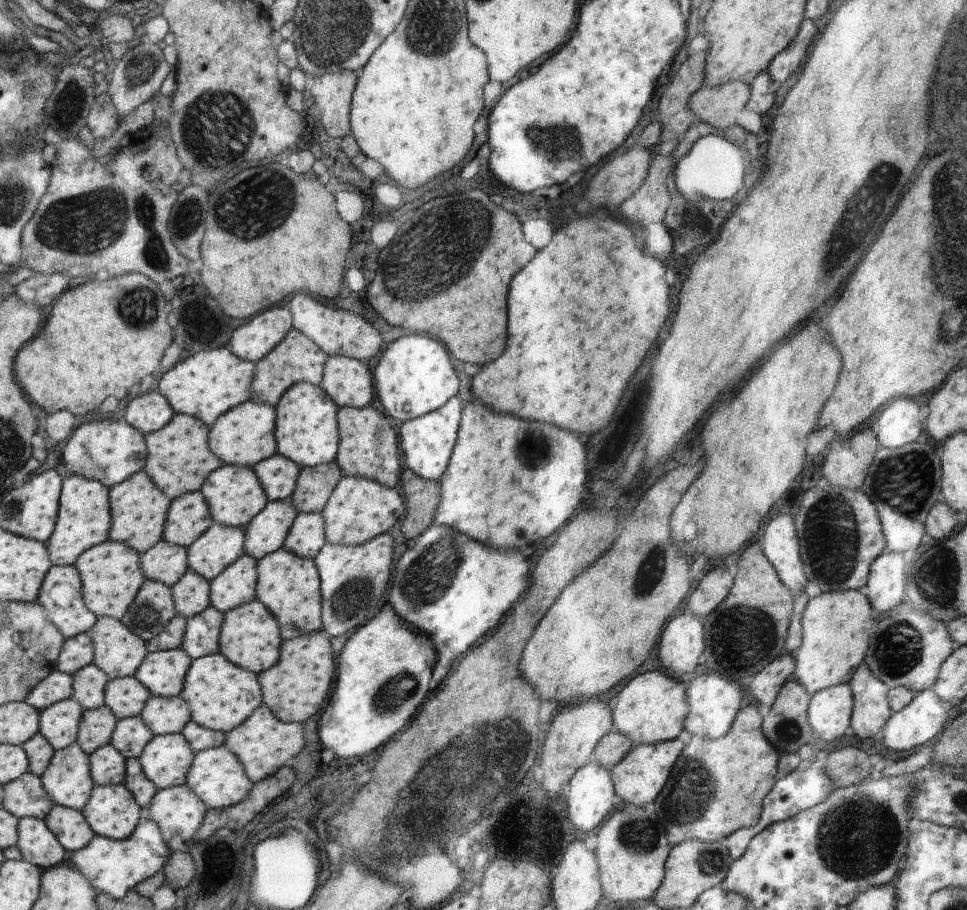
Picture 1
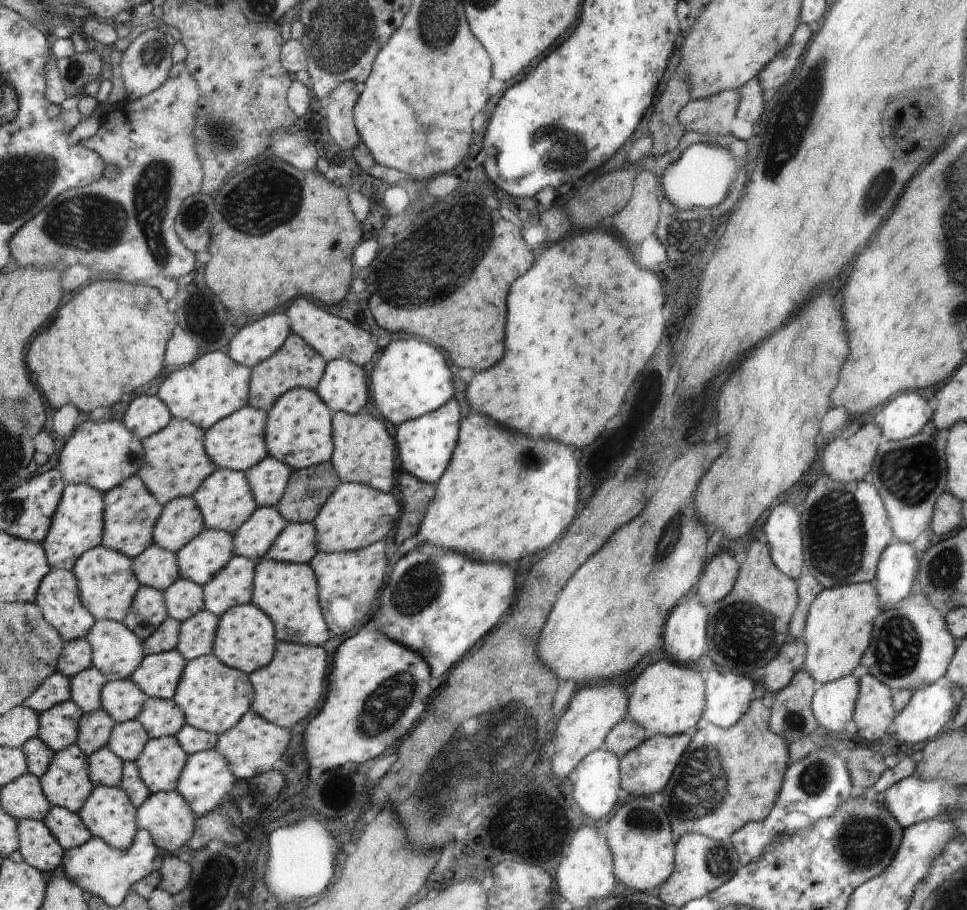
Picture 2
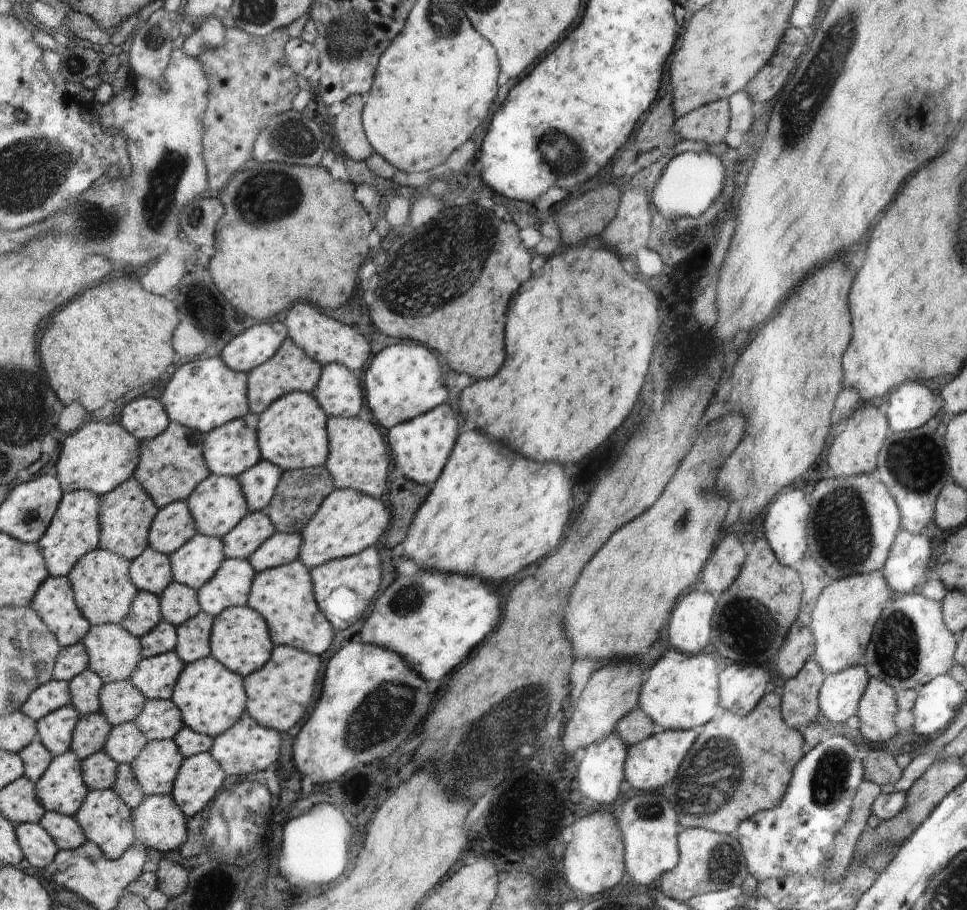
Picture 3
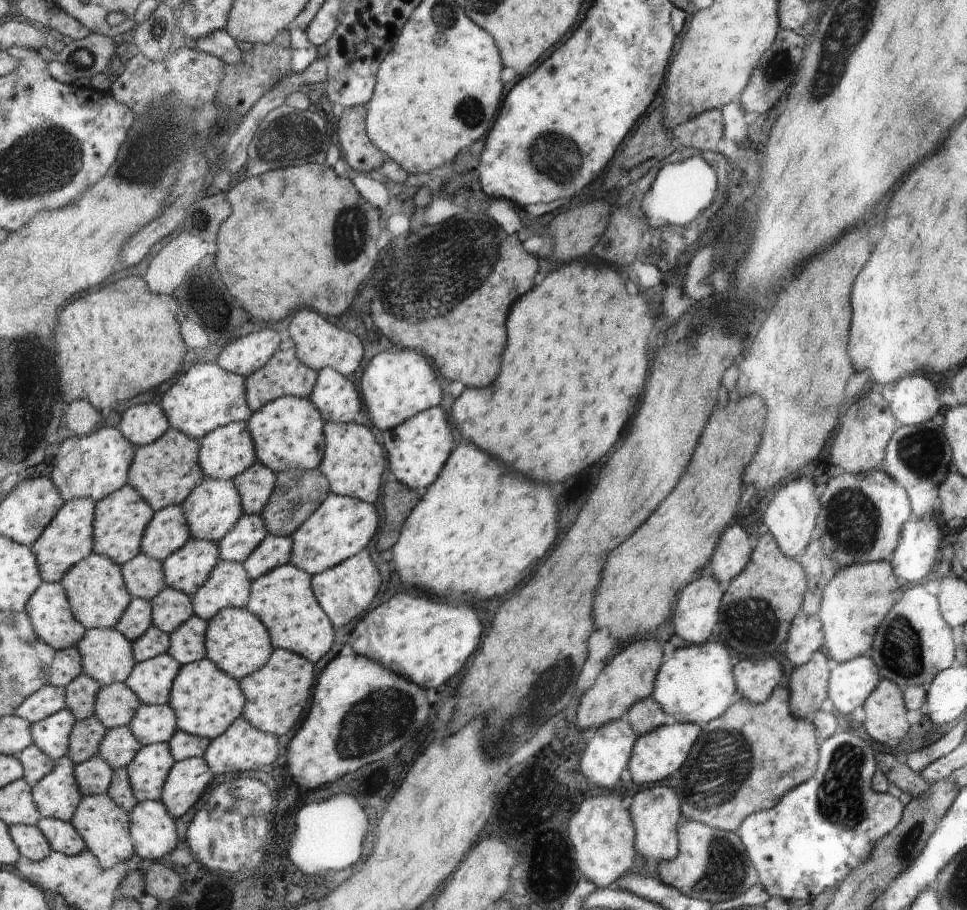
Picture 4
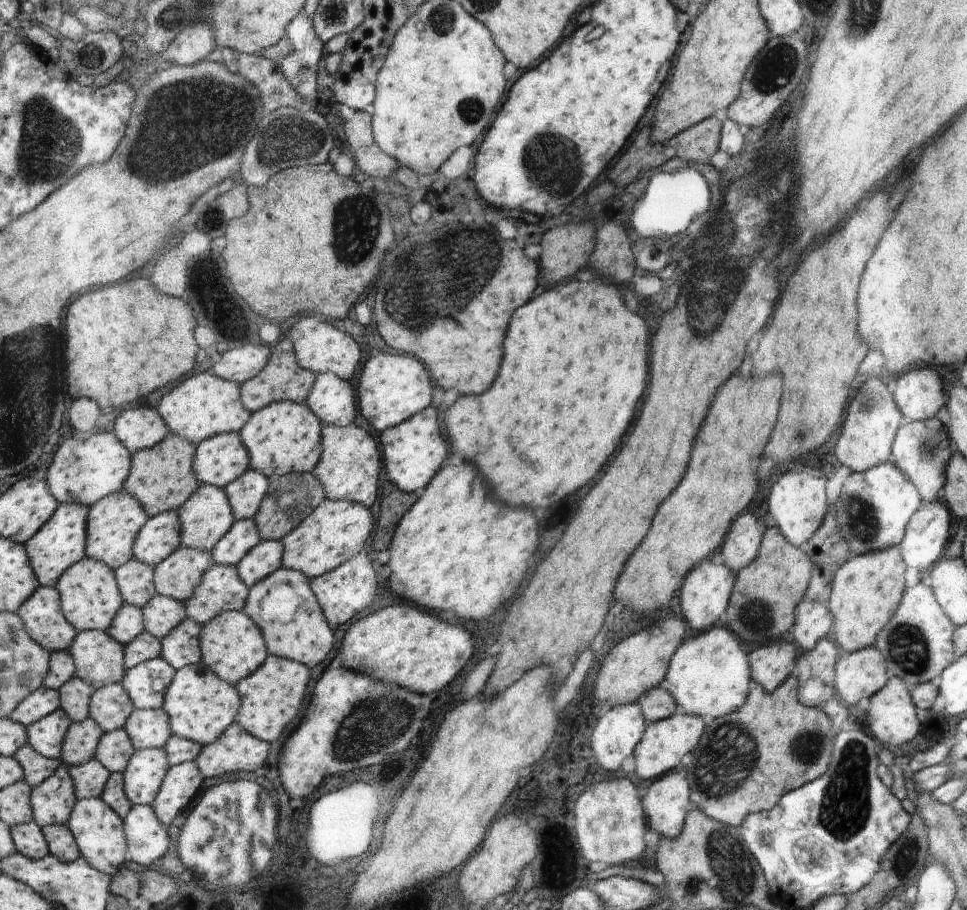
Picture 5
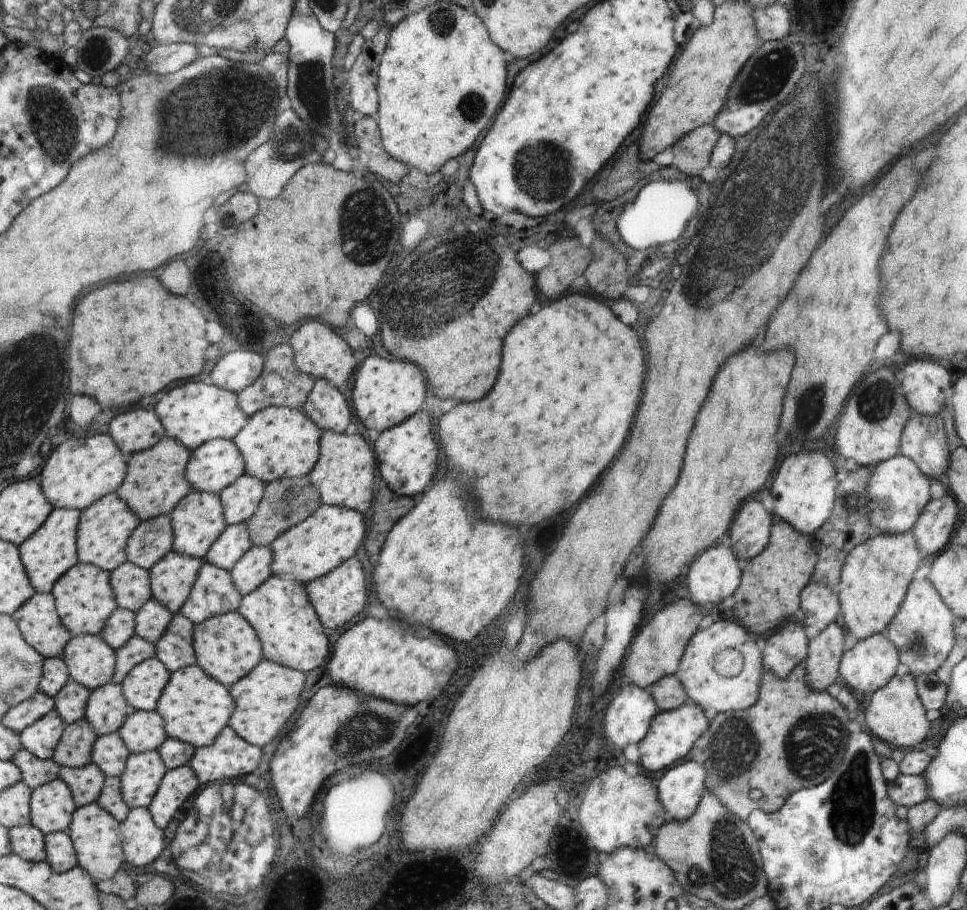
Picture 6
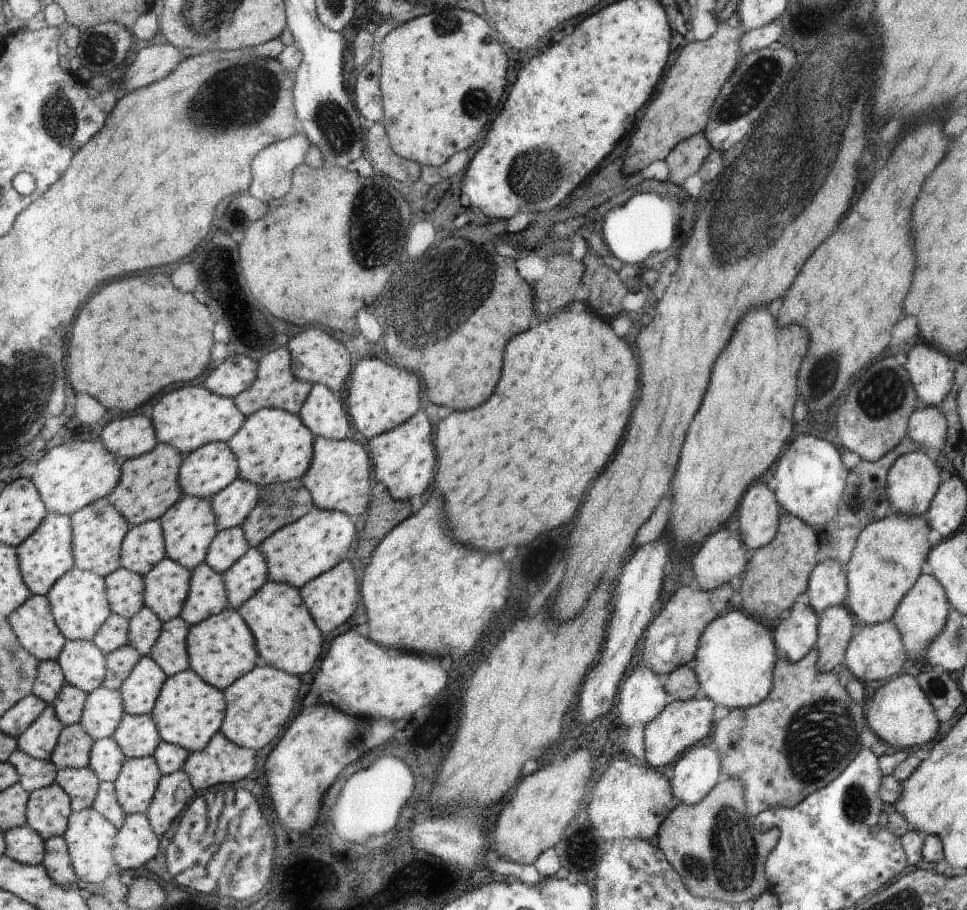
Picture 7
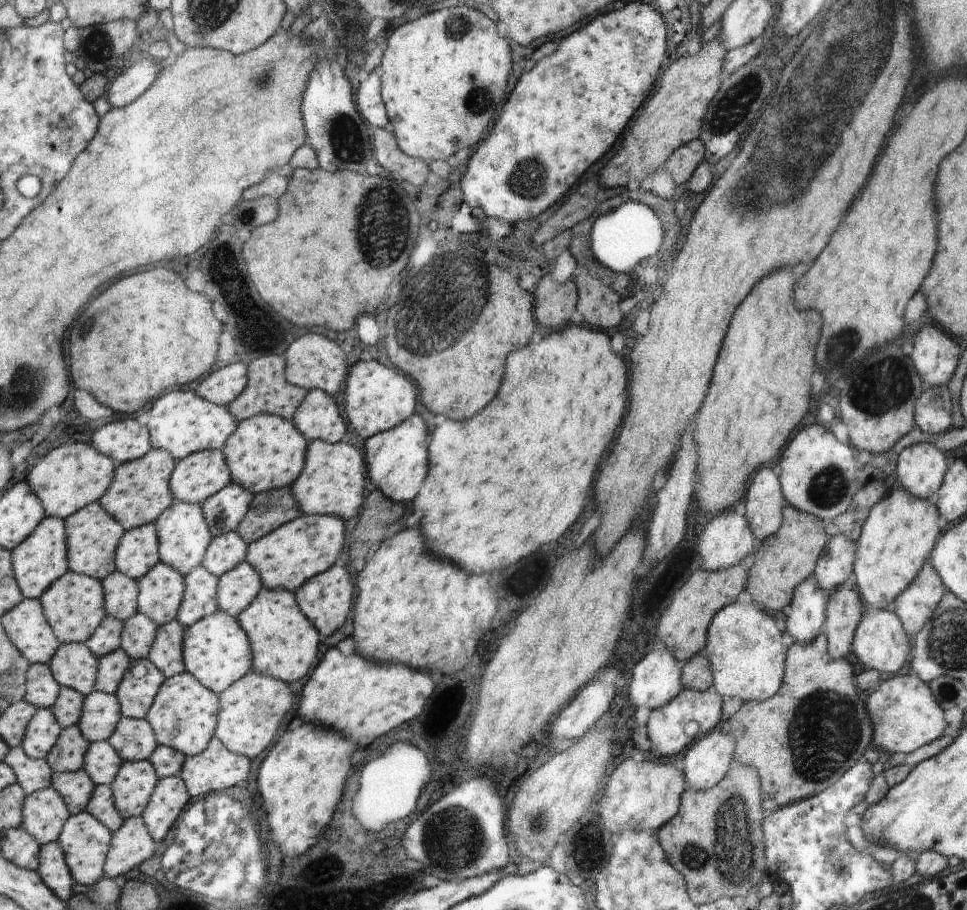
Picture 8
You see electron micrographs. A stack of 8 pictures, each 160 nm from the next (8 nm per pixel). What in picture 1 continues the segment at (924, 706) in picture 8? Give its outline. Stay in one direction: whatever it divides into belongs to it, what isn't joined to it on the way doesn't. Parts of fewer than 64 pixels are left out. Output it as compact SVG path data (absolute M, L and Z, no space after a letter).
M862 662L858 666L858 674L854 674L854 730L855 736L866 740L872 738L874 734L879 736L878 730L894 717L894 712L888 702L888 692L890 688L876 680L868 666Z

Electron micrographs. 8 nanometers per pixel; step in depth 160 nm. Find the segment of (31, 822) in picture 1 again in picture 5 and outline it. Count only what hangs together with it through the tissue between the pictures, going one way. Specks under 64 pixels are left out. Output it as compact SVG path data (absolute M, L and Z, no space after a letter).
M37 821L24 825L15 825L12 832L19 853L37 860L42 860L51 854L45 830L40 827Z

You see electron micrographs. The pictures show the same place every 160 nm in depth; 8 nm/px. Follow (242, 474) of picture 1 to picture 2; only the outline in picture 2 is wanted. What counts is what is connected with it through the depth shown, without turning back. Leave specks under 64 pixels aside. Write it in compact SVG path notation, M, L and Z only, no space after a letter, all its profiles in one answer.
M217 469L216 472L210 474L202 481L192 498L201 511L205 529L226 531L231 535L258 508L247 474L244 471L233 471L232 469Z

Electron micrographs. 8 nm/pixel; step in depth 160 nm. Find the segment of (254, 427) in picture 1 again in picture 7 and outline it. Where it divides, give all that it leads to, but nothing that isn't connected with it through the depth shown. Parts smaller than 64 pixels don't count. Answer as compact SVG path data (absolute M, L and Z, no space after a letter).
M214 441L184 456L180 485L184 495L211 499L239 476L238 462L228 443Z

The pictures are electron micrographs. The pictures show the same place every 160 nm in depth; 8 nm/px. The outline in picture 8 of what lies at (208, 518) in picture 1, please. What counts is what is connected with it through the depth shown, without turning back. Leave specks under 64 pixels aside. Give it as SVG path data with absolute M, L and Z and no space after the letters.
M156 523L126 533L117 552L117 567L132 578L143 579L161 561L161 535Z

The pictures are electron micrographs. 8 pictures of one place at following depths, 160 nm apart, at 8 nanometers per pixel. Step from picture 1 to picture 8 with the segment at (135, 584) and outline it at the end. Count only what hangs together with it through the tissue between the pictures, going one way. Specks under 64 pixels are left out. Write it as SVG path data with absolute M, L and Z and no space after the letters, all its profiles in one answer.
M70 570L59 578L41 598L50 624L63 643L87 643L109 615L104 582L90 575Z

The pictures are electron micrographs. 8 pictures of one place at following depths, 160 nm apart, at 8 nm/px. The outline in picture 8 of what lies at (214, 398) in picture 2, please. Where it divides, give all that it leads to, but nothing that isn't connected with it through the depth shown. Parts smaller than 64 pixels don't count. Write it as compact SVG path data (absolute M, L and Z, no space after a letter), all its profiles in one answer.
M195 392L164 394L148 414L150 418L146 423L153 435L153 445L156 449L169 451L176 461L206 449L220 451L240 424L228 407L208 402Z

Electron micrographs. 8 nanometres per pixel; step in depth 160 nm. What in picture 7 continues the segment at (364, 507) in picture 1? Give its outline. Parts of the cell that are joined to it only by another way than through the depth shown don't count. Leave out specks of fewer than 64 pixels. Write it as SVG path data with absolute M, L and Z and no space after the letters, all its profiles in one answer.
M313 507L300 520L277 530L258 546L269 567L268 580L288 583L300 590L309 580L344 561L354 542L354 534L356 528L346 513Z

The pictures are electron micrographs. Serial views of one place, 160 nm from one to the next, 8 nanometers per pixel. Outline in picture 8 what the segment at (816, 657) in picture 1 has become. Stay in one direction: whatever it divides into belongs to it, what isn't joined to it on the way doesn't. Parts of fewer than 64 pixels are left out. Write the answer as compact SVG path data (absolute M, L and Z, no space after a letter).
M897 485L870 509L856 540L857 558L853 572L856 576L854 588L871 610L890 608L898 594L918 576L937 544L938 520L940 511L930 499L915 497Z

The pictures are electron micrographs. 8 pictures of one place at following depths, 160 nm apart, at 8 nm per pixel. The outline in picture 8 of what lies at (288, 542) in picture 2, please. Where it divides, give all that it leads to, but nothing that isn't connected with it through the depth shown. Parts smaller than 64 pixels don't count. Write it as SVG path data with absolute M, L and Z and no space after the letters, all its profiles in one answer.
M246 561L235 566L220 578L217 586L217 605L234 618L252 604L264 588L257 570Z

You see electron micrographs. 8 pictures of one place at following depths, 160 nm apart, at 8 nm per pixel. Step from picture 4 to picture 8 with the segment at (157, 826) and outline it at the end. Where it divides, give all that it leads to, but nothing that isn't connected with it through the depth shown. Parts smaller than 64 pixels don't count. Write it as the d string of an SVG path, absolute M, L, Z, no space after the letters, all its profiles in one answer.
M132 817L125 819L125 824L119 831L114 833L113 846L109 852L109 858L106 863L106 876L110 878L120 878L134 870L136 866L144 865L149 861L159 849L159 843L153 837L151 830L144 817Z

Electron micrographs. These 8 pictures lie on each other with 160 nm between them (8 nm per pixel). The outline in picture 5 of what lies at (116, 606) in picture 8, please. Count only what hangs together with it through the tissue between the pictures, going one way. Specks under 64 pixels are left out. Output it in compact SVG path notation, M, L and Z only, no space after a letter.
M134 558L117 570L118 582L126 603L145 607L157 596L157 567Z

